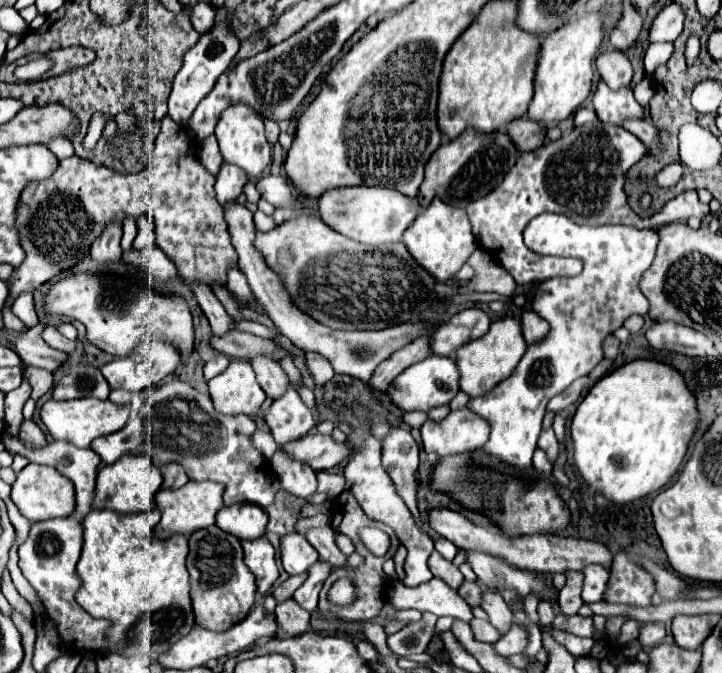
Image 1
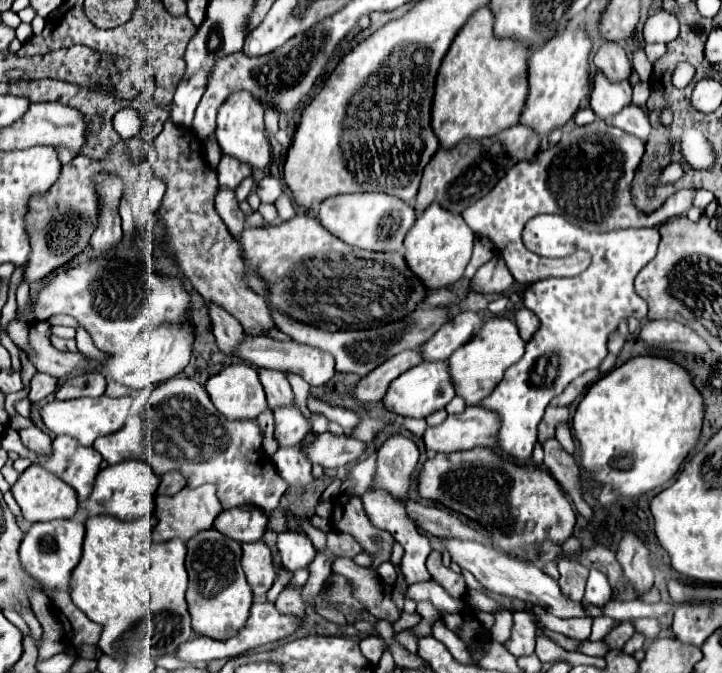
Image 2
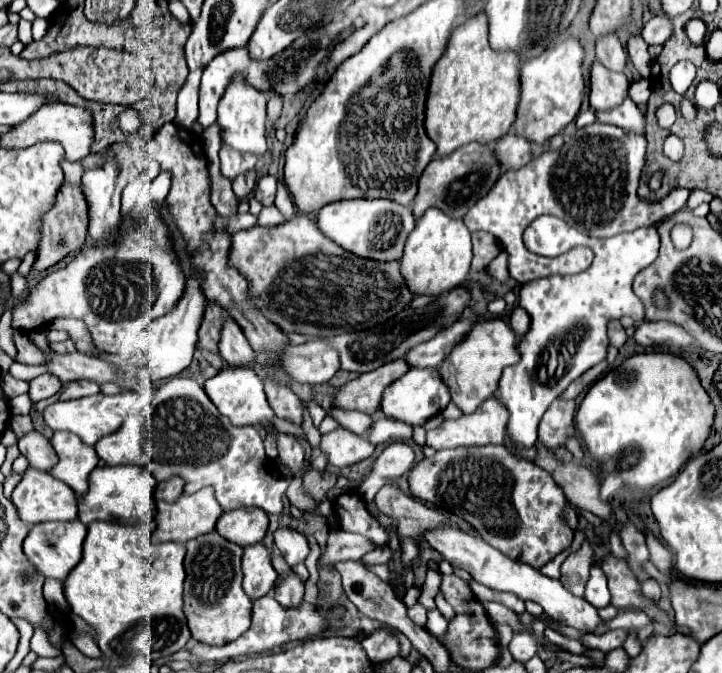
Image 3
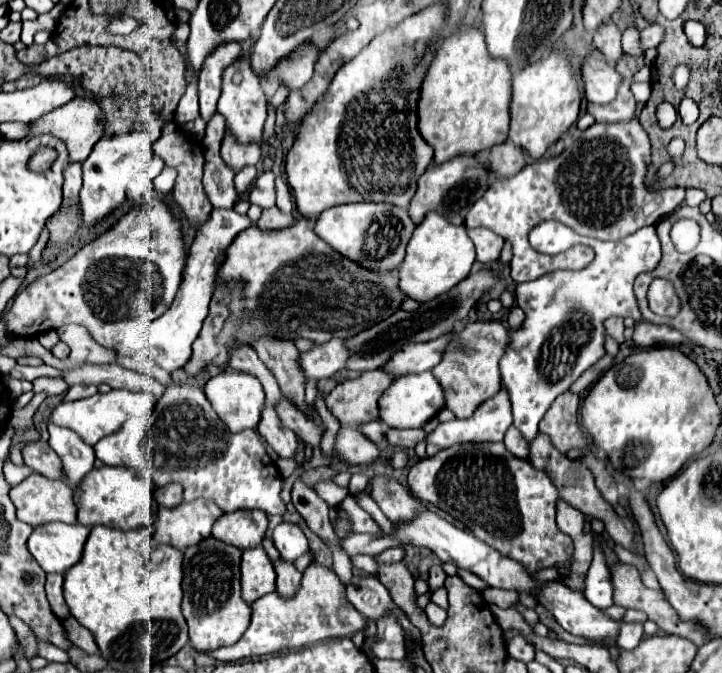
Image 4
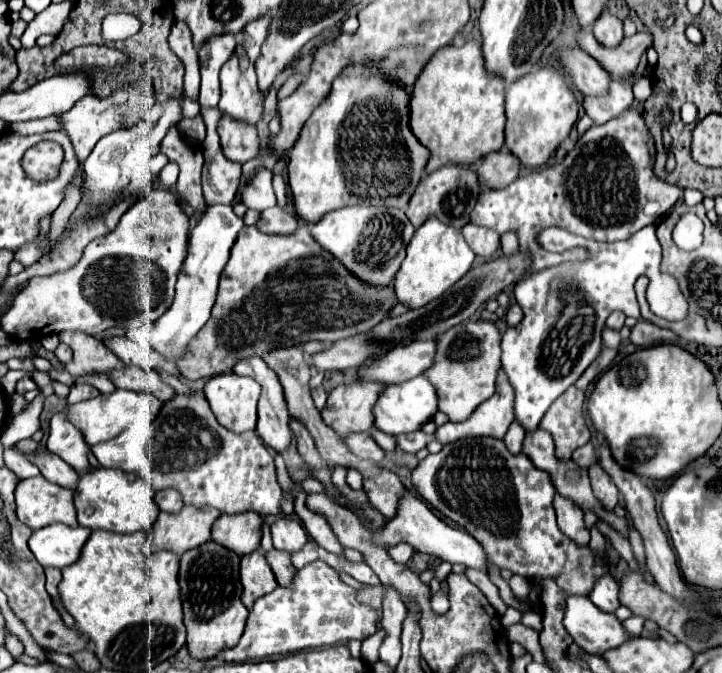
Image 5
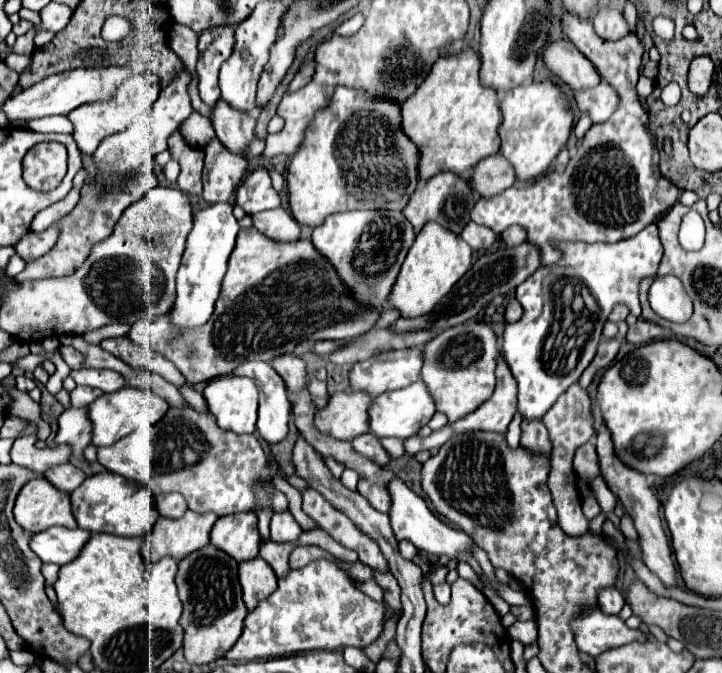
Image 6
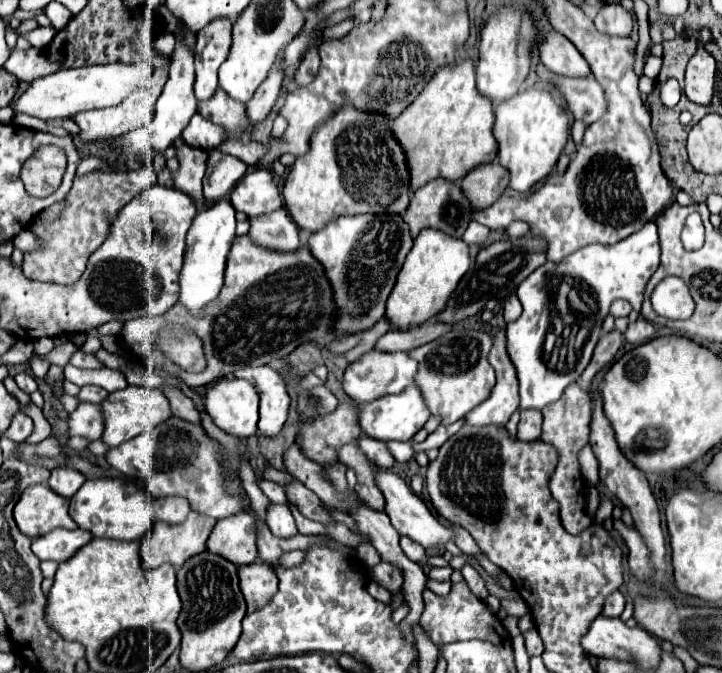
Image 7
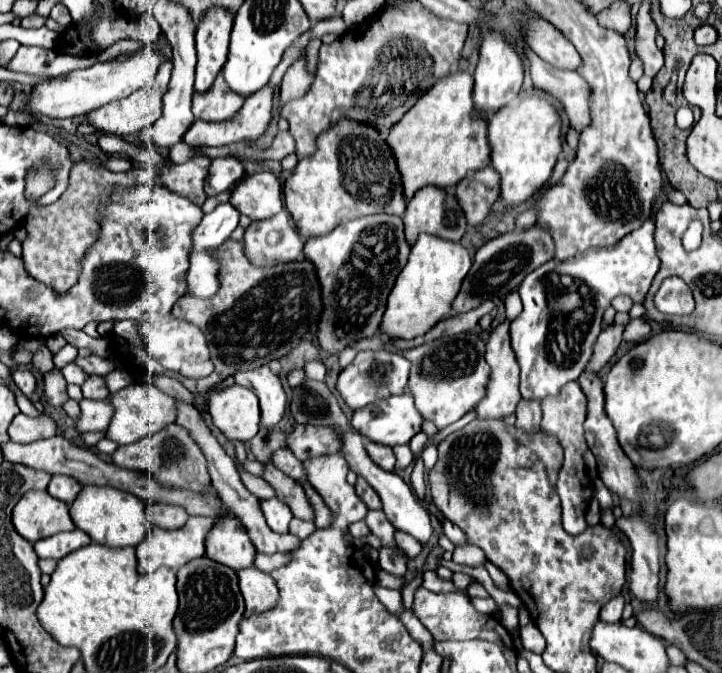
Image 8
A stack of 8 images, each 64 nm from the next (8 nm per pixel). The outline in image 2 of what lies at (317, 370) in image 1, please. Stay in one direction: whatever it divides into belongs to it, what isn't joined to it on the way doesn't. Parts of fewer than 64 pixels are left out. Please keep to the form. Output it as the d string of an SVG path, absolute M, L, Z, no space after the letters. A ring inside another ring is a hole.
M244 336L244 340L236 346L234 356L240 360L246 360L246 362L252 362L254 366L268 366L268 368L276 368L282 372L300 374L310 386L322 386L334 376L332 356L328 356L326 352L320 352L318 348L314 350L314 348L308 348L302 344L292 344L292 340L278 342L278 340L272 340L266 336Z

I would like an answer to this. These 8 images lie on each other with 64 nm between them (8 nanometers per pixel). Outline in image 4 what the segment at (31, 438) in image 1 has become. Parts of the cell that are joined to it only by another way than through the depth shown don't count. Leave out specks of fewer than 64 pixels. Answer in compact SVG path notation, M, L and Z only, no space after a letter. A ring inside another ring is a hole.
M32 440L26 442L26 446L22 448L22 456L28 468L32 468L34 472L52 478L52 480L60 480L60 458L56 456L56 452L48 446L48 442L42 440Z

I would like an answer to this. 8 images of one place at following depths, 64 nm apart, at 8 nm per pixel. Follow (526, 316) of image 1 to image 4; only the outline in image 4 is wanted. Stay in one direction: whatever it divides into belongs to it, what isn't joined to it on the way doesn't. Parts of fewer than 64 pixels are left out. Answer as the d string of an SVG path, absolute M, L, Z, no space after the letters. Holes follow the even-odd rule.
M512 306L512 310L510 310L510 316L508 316L508 324L510 324L510 330L518 330L518 328L522 328L522 324L524 324L524 312L518 308L518 306Z

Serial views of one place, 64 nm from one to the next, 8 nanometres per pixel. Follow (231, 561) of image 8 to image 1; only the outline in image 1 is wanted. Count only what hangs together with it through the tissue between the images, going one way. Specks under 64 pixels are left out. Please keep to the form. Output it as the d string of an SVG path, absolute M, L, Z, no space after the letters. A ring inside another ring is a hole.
M234 504L224 506L216 514L216 526L226 532L234 532L240 540L254 540L266 534L268 514L256 504Z

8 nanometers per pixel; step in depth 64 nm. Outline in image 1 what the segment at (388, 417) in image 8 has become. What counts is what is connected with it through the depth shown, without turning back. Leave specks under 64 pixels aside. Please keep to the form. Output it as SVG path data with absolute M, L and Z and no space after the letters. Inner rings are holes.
M428 356L426 360L412 364L406 368L388 388L392 402L402 408L404 412L410 410L430 410L434 406L448 404L460 390L460 374L456 368L456 358L454 356Z

